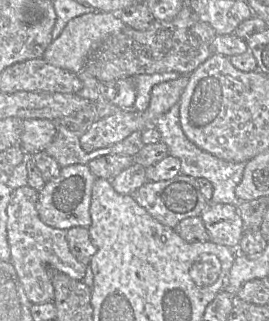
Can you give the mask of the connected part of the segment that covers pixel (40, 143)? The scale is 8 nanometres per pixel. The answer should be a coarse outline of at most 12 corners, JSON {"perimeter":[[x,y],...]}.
{"perimeter":[[53,120],[22,122],[19,146],[44,151],[56,133]]}

